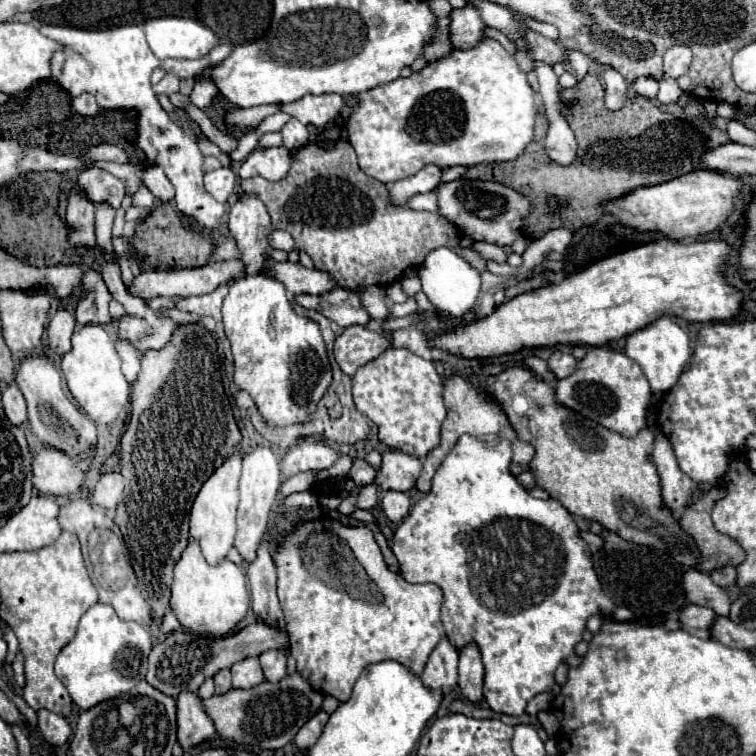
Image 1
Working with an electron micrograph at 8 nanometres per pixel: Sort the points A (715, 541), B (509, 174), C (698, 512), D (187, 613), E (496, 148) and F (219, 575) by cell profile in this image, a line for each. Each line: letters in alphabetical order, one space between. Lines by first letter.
A C
B
D F
E

